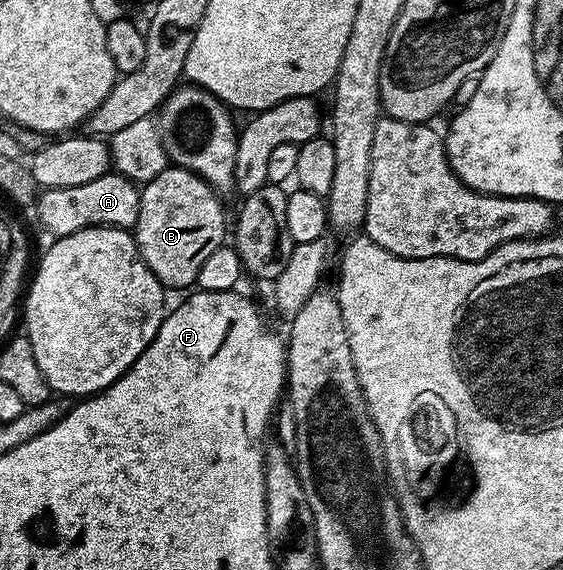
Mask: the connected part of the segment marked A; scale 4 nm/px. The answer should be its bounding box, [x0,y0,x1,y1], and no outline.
[37,173,140,236]

